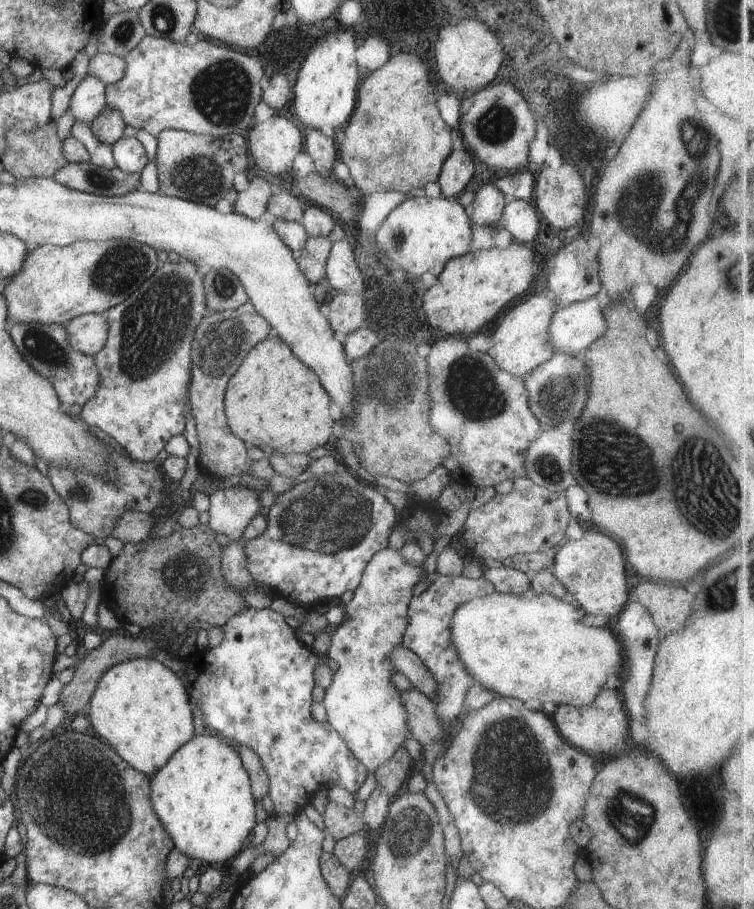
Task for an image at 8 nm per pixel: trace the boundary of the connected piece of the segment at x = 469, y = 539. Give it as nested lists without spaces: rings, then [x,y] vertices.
[[[515,478],[510,493],[496,493],[490,502],[469,512],[459,536],[466,542],[472,559],[503,561],[514,555],[546,552],[556,544],[562,544],[570,518],[567,494],[550,492],[530,478]]]

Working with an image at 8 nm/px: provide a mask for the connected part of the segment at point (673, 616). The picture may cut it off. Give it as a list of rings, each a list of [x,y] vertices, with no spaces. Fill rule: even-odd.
[[[648,580],[630,590],[629,602],[638,602],[651,614],[658,630],[667,634],[686,626],[695,596],[683,584]]]

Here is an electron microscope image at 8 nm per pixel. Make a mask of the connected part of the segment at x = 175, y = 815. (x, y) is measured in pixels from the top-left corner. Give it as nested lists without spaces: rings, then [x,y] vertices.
[[[198,734],[184,746],[180,746],[166,766],[162,766],[150,780],[150,800],[152,808],[182,854],[192,860],[202,860],[206,864],[224,864],[237,857],[246,844],[246,838],[256,826],[256,800],[251,788],[248,772],[240,760],[238,752],[216,735]]]

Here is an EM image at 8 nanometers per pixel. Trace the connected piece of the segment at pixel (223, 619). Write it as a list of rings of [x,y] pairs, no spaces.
[[[199,523],[194,528],[181,527],[168,537],[152,538],[146,542],[124,543],[119,554],[113,557],[108,568],[105,568],[99,597],[101,602],[112,609],[124,623],[138,624],[144,631],[155,624],[171,623],[174,627],[179,622],[204,621],[210,626],[224,626],[238,612],[246,610],[248,603],[230,588],[222,578],[221,560],[223,547],[216,541],[216,533],[207,524]]]

